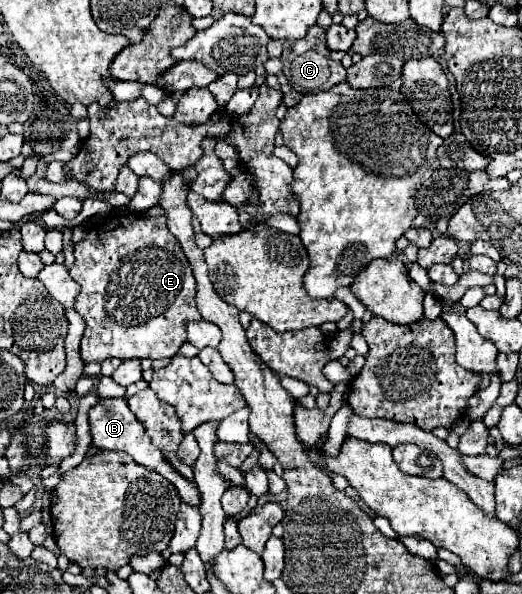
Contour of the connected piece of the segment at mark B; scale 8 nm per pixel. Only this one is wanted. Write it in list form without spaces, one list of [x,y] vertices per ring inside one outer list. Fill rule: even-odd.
[[[105,399],[105,407],[101,403],[97,403],[91,411],[89,411],[89,423],[91,423],[91,437],[93,437],[93,445],[99,449],[113,449],[113,451],[123,451],[127,455],[131,455],[131,459],[143,467],[147,467],[149,471],[155,471],[159,475],[163,475],[169,483],[175,485],[181,501],[187,501],[195,507],[199,507],[199,489],[195,487],[195,483],[191,483],[189,479],[185,479],[181,473],[177,473],[167,459],[163,457],[163,453],[159,453],[159,447],[155,447],[149,439],[149,435],[145,433],[145,427],[137,421],[137,417],[131,413],[129,405],[125,399]]]

